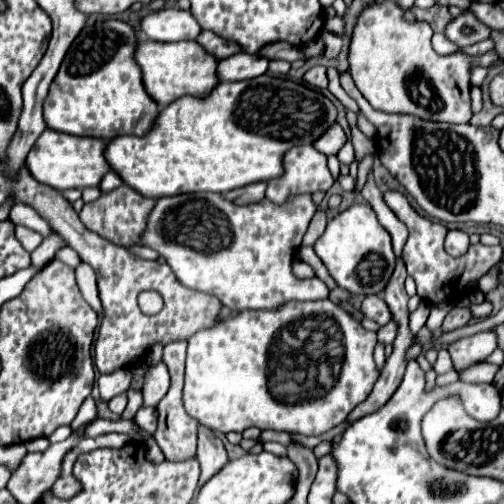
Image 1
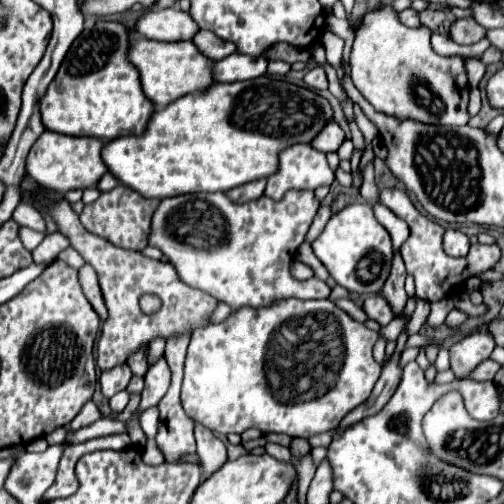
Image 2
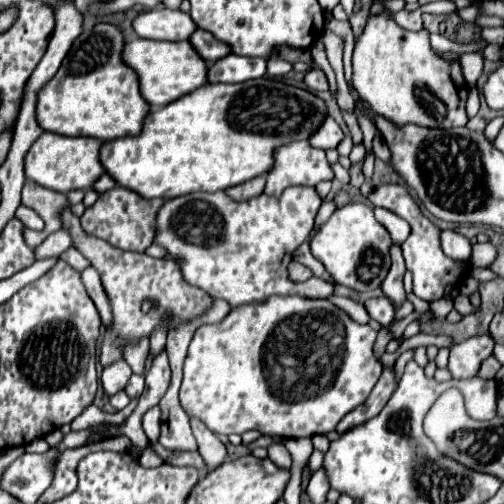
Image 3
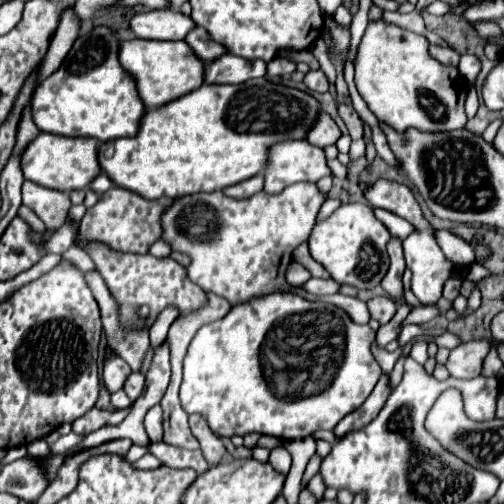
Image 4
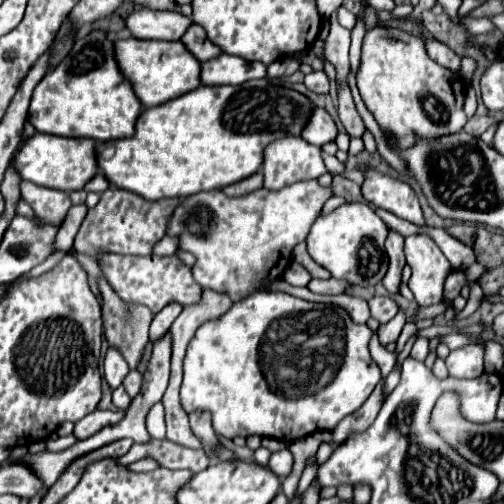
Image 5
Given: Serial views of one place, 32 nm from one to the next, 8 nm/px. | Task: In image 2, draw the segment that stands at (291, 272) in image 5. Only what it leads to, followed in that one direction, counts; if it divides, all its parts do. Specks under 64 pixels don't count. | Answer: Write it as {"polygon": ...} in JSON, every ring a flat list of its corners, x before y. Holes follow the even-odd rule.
{"polygon":[[292,262,290,264,290,272,292,272,292,276,296,280,308,280,308,278,314,276,314,272,306,264,302,264,302,262]]}

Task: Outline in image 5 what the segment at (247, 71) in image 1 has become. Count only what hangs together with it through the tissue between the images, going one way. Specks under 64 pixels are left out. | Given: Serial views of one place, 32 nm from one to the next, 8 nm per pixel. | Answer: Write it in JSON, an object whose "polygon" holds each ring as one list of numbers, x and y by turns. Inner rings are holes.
{"polygon":[[220,54,202,64,200,82,208,86,242,84,252,78,266,78,266,66,260,62,246,62,238,56]]}

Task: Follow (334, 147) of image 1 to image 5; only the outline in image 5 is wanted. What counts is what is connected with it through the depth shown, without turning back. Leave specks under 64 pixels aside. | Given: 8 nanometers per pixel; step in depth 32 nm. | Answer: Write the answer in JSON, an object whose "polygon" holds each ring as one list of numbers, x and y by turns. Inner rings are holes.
{"polygon":[[314,108,312,110,312,120,308,120,308,124,304,126,302,138,306,138,310,144,316,146,324,146,326,142,336,138,336,124,330,118,330,114,324,108]]}

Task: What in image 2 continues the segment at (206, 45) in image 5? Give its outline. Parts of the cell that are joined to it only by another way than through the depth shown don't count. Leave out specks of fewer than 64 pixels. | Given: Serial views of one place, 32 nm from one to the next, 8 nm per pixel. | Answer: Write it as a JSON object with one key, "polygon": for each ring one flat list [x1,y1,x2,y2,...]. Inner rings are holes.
{"polygon":[[198,30,196,36,192,38,192,42,194,42,196,48,200,48,200,52,204,52,204,56,208,56,212,62,222,60,222,58,230,56,232,52,236,52,234,44,226,44,224,40,216,38,214,32,208,32,208,30]]}

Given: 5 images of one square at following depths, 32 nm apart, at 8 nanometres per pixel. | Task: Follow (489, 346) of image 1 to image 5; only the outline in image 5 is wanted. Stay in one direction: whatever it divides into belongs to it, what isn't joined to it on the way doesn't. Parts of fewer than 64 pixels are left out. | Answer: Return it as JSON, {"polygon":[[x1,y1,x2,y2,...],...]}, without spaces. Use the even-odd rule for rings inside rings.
{"polygon":[[464,346,452,350,446,358,448,372,456,378,474,378,484,372,484,348,482,346]]}

